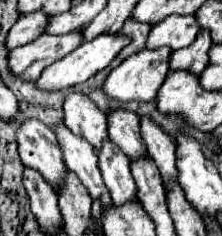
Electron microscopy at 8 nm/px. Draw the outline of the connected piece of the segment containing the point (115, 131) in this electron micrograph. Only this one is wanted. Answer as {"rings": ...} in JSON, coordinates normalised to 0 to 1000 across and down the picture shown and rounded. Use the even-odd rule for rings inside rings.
{"rings":[[[505,462],[477,504],[495,597],[514,597],[586,674],[658,657],[658,614],[640,614],[631,581],[631,504],[613,479],[568,462]]]}

